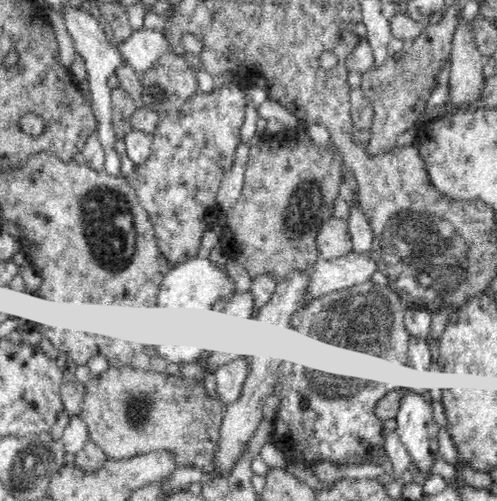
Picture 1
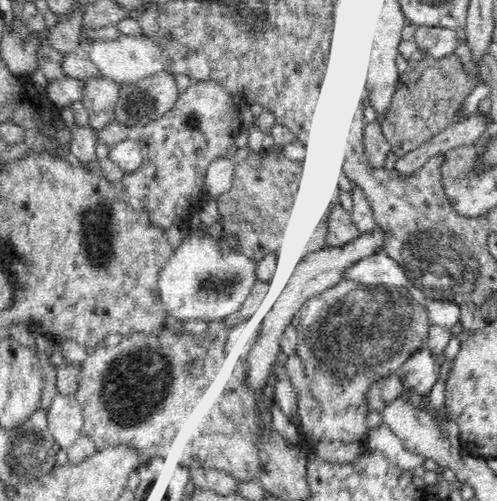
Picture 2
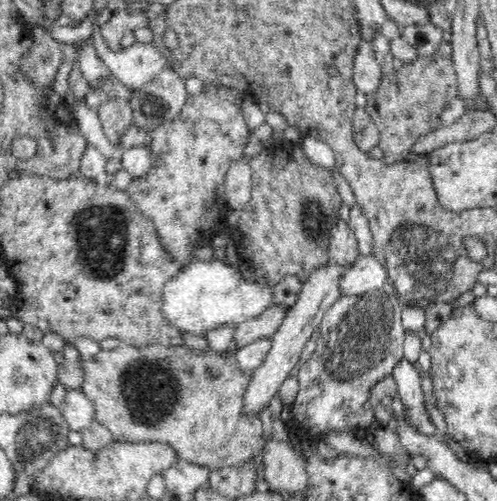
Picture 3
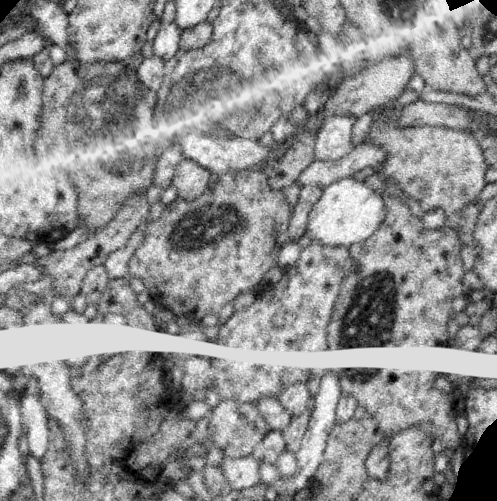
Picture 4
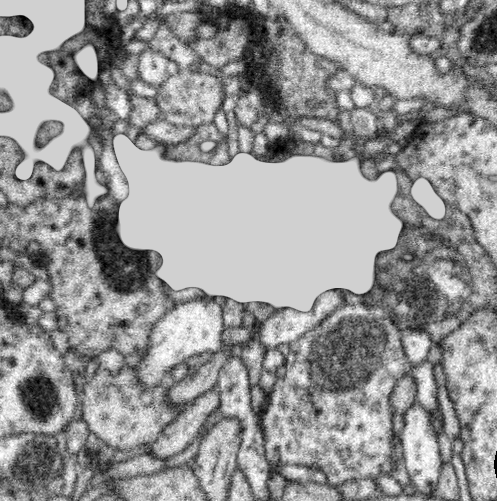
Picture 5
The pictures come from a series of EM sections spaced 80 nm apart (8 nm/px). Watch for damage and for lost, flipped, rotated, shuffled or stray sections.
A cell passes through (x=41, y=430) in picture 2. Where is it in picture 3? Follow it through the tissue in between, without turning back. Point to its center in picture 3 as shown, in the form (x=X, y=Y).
(x=29, y=438)

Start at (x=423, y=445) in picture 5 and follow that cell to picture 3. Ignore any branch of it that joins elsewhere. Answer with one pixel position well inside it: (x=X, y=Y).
(x=409, y=384)

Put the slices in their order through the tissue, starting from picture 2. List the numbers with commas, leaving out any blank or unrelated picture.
2, 3, 1, 4, 5

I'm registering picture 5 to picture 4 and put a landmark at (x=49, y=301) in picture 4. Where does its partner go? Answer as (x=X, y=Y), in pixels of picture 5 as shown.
(x=388, y=83)

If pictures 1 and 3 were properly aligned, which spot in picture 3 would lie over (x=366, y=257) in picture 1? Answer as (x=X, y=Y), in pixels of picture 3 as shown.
(x=372, y=270)

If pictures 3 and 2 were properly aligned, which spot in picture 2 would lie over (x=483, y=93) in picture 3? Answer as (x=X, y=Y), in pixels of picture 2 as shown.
(x=496, y=91)

